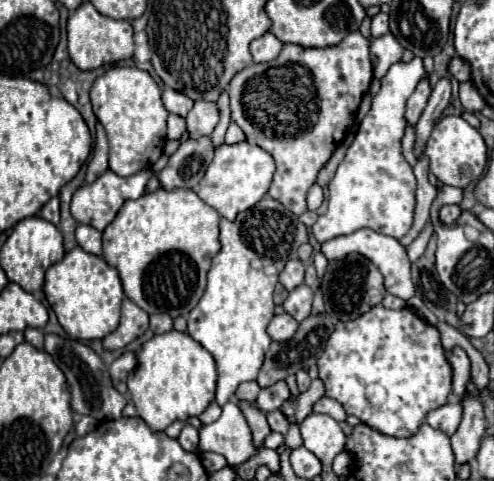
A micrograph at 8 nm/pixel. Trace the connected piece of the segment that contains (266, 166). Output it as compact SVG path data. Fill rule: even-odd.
M240 141L234 145L222 143L220 147L216 147L214 159L198 185L198 197L214 207L222 217L234 221L240 211L250 209L268 193L274 169L276 167L272 155L264 153L264 149L260 149L258 145L252 145L248 141Z

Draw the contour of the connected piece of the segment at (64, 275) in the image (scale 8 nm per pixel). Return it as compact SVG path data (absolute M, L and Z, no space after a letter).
M74 247L70 253L64 255L60 263L54 263L46 271L44 293L58 317L58 323L64 327L70 339L104 339L118 327L120 305L124 299L118 271L106 265L104 259L90 255L80 247Z

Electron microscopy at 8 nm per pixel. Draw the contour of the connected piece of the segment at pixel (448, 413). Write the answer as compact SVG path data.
M446 403L446 405L438 407L438 409L432 409L428 413L428 417L426 417L426 423L430 427L434 427L434 429L444 431L446 435L452 435L456 431L460 419L462 419L462 405L460 403L458 405Z

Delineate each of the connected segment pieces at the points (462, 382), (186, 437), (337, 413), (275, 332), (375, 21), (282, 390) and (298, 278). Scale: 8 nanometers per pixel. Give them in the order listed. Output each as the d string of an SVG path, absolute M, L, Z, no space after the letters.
M456 347L448 359L452 367L452 393L462 397L466 393L468 381L472 379L472 375L470 375L470 359L460 347Z
M184 425L184 429L180 431L180 437L178 437L178 443L182 445L184 451L198 453L198 429L192 425Z
M322 397L320 401L316 401L316 405L314 405L314 409L312 409L314 413L326 413L326 415L330 415L332 419L336 419L338 423L342 423L342 421L346 421L346 413L344 413L344 407L336 401L336 399L330 399L330 397Z
M282 313L282 315L276 315L270 325L268 325L268 335L274 339L274 341L288 341L294 337L298 329L298 323L292 315L288 313Z
M378 13L376 17L372 17L372 37L382 37L386 33L388 33L388 15Z
M278 381L272 387L260 389L256 405L264 413L272 413L272 411L278 411L288 399L290 399L290 391L286 387L286 381Z
M290 259L280 273L280 283L286 287L286 291L296 289L304 283L304 263L300 259Z

